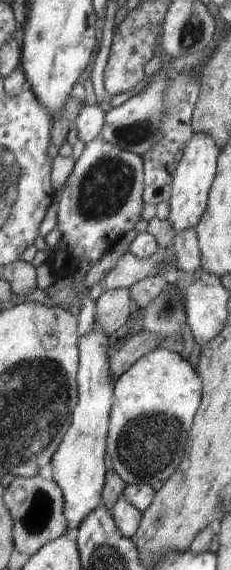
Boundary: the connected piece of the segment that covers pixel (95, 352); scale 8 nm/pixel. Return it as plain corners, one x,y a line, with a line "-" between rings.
93,327
86,335
78,338
79,366
77,368
77,406
73,411
71,426
67,434
63,437
57,452
52,456
51,466
53,471
52,480
59,486
63,494
65,520
69,528
78,528
95,510
99,504
102,504
102,492
104,488
106,473
109,469
106,456
107,435
109,430
109,417
112,404
114,403
114,381
109,370
109,357
107,356
109,348
109,336
103,334
103,330
95,330

